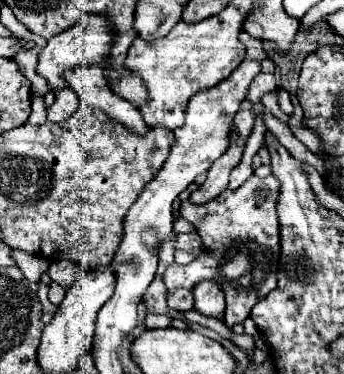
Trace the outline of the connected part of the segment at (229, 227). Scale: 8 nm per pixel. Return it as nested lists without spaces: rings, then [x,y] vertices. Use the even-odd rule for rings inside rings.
[[[252,175],[242,187],[236,191],[224,189],[220,197],[204,203],[194,205],[190,201],[182,201],[180,215],[192,223],[196,229],[202,229],[200,235],[204,239],[204,251],[198,259],[194,259],[188,265],[170,265],[164,273],[164,283],[168,291],[174,291],[178,287],[194,289],[196,283],[204,279],[216,279],[224,293],[226,293],[226,317],[224,323],[232,327],[234,323],[242,323],[250,309],[264,299],[272,289],[276,289],[276,271],[278,271],[278,257],[280,257],[280,227],[278,227],[278,215],[276,215],[276,199],[278,199],[280,183],[274,175],[268,175],[264,179]],[[236,255],[248,255],[254,263],[254,277],[250,287],[232,285],[222,273],[222,263],[234,259]]]

